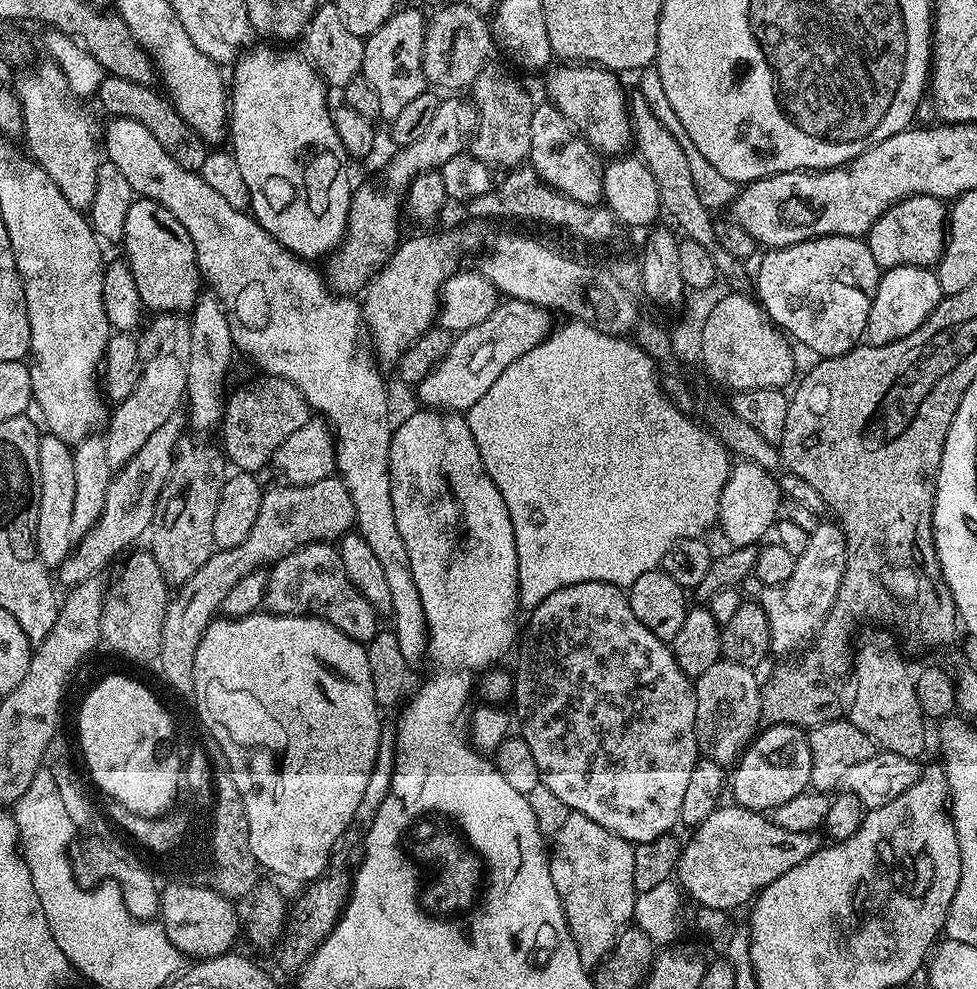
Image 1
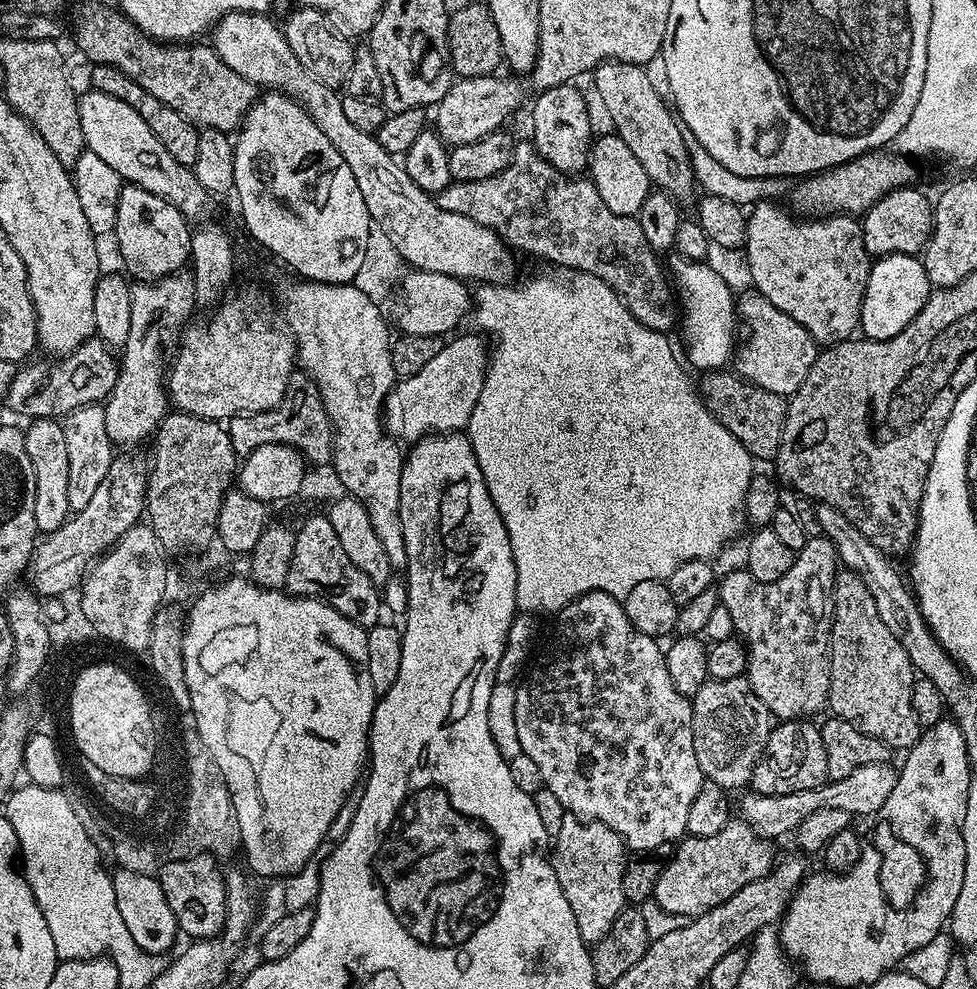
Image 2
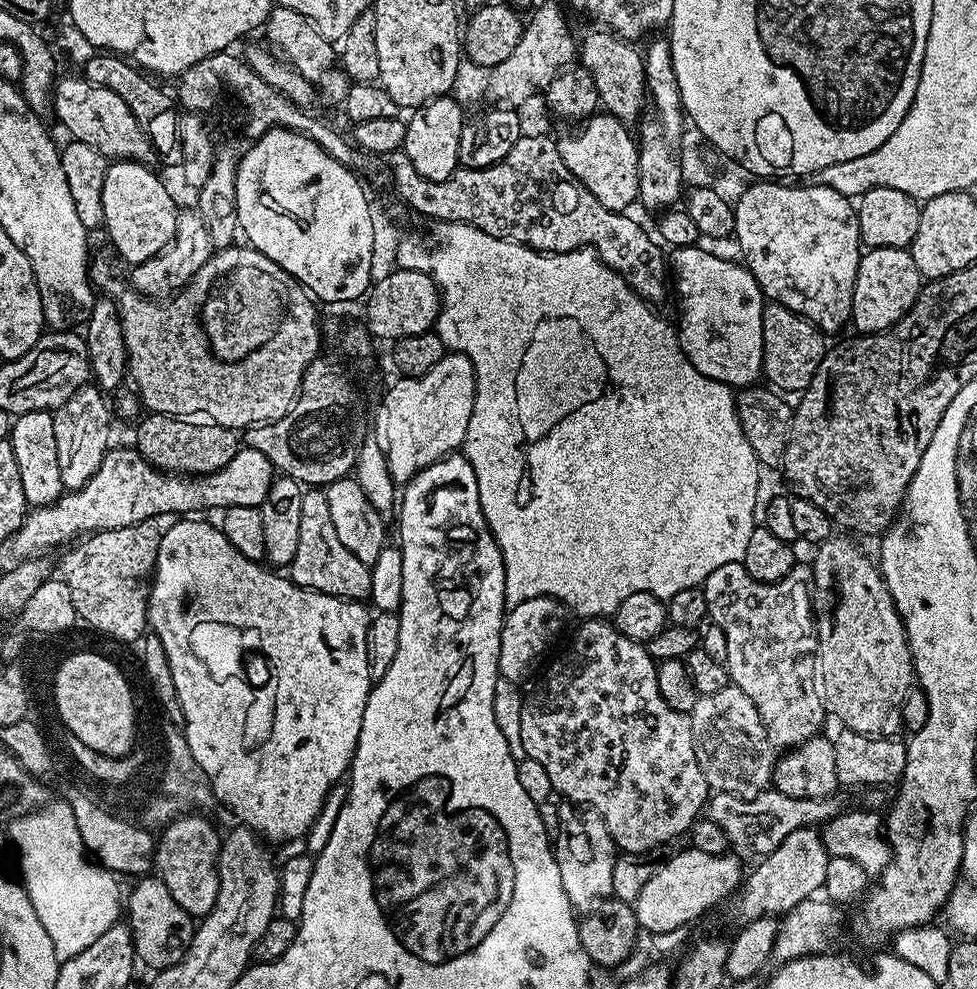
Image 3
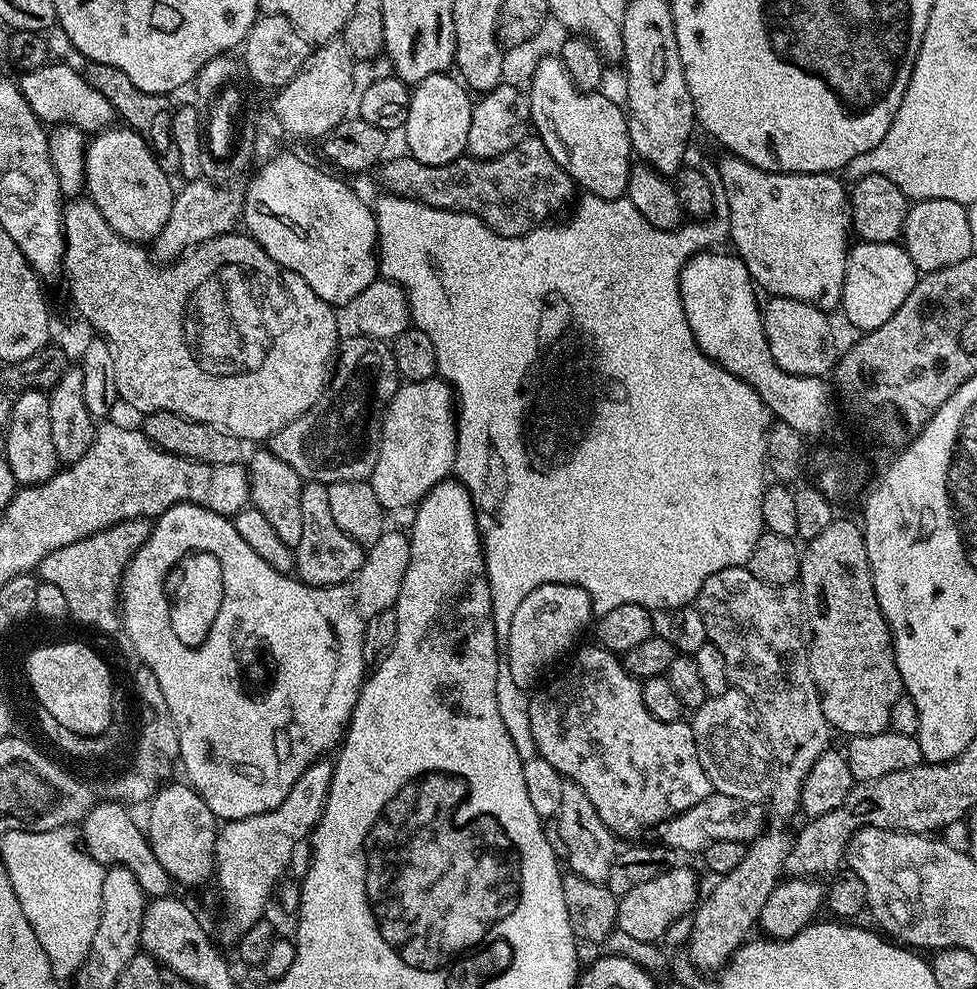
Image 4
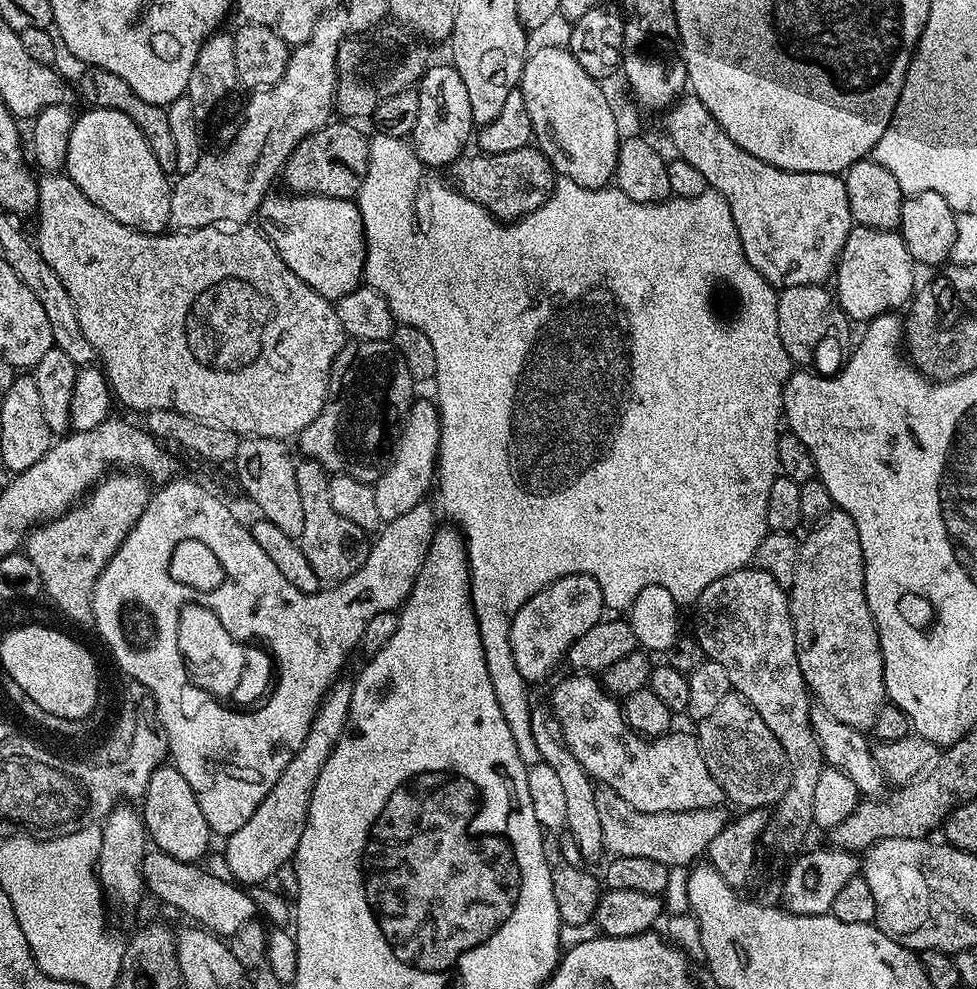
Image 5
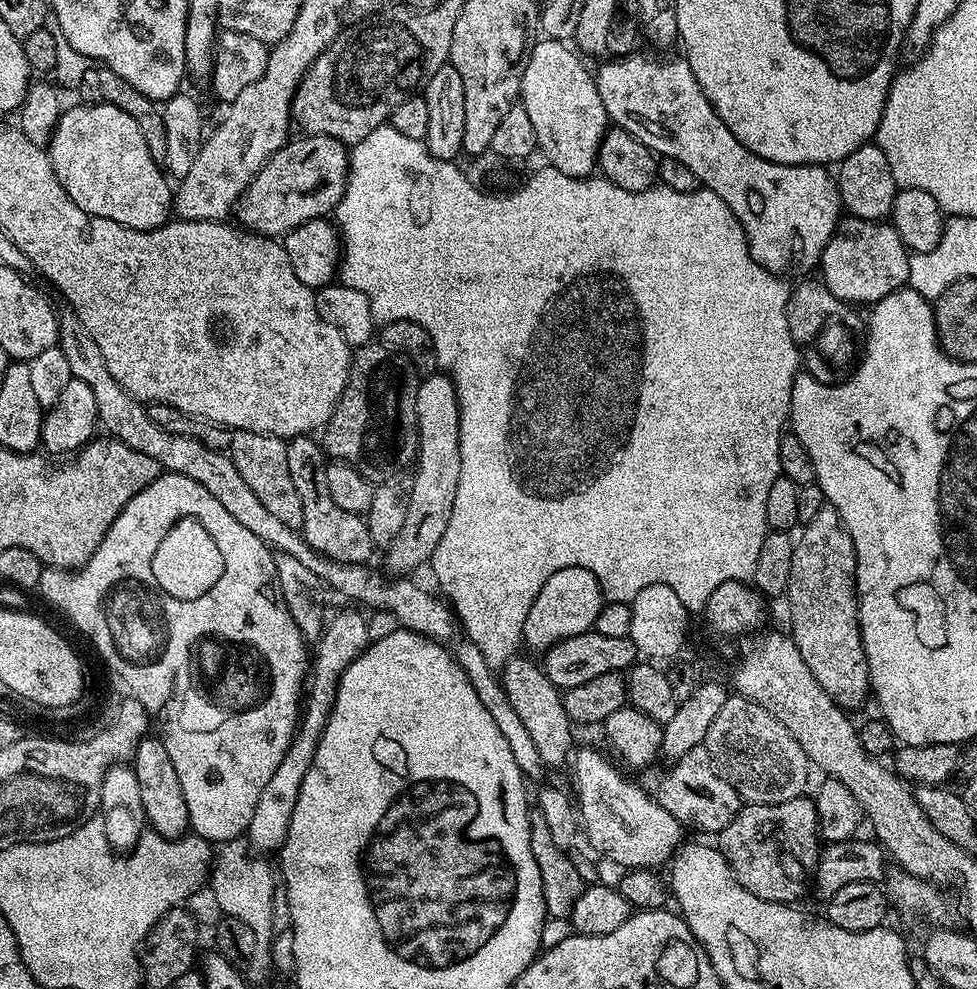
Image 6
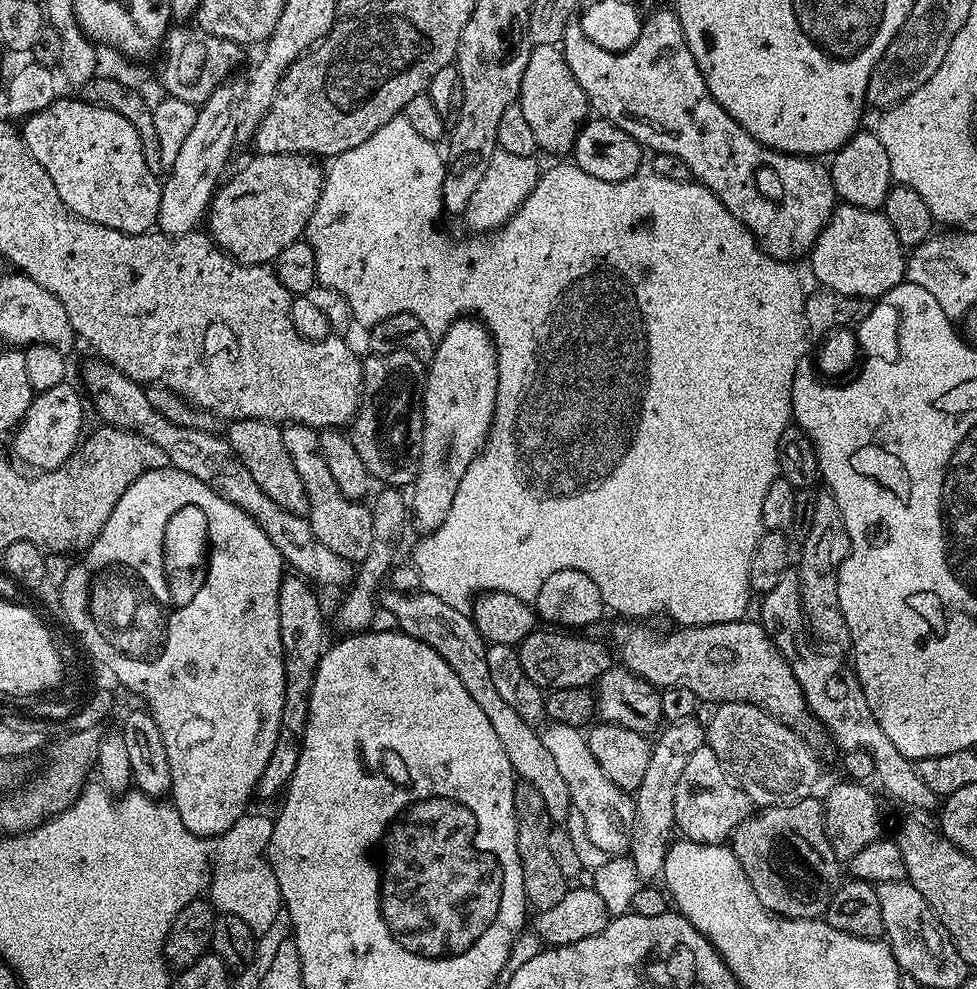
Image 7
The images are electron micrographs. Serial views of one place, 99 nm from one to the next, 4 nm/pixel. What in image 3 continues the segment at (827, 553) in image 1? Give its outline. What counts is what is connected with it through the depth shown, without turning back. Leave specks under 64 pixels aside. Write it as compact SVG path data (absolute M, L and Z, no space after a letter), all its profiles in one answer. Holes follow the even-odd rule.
M743 563L718 566L703 582L708 607L707 619L717 624L726 634L726 667L729 681L742 694L754 702L760 720L773 749L797 748L802 742L817 735L824 724L826 705L818 687L818 661L816 658L816 622L814 619L814 592L810 587L807 567L797 566L773 584L750 578Z

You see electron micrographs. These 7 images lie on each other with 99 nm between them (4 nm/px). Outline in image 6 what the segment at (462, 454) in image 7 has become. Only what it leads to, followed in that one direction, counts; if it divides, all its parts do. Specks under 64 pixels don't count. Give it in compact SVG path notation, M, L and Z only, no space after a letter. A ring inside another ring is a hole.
M428 374L423 377L418 386L418 394L416 395L416 407L414 409L416 413L416 434L418 437L418 447L416 450L416 459L414 461L414 467L416 467L416 473L412 476L412 489L407 489L406 495L408 497L408 505L406 506L406 522L402 522L402 530L398 530L394 541L394 549L396 548L396 568L397 573L408 574L411 568L416 568L419 564L427 565L432 559L434 550L438 546L438 542L442 542L442 534L446 534L446 526L450 522L450 510L454 510L454 494L458 490L458 470L460 469L460 407L458 406L458 398L456 397L456 391L452 385L451 380L443 374Z

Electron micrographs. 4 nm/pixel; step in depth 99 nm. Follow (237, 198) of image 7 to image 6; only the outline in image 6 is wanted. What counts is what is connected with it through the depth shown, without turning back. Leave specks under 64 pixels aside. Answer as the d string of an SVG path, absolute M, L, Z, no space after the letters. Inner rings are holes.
M307 134L299 137L301 140L296 138L289 139L288 143L283 148L278 149L277 152L272 153L272 157L268 159L262 166L262 170L258 170L258 174L248 184L248 189L244 191L243 196L240 197L240 203L235 209L235 219L240 219L245 229L249 233L259 234L261 236L267 236L269 238L283 238L288 235L289 232L295 230L298 226L302 226L306 222L311 220L318 220L327 217L329 214L335 213L336 207L342 202L344 197L344 191L346 190L346 182L348 181L348 158L350 155L349 149L342 143L341 140L335 140L329 136L310 136Z

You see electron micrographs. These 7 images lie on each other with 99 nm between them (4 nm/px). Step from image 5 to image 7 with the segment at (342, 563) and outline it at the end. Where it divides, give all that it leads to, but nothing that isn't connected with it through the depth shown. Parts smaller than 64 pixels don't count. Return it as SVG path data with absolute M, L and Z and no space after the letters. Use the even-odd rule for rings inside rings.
M285 424L280 433L282 443L290 454L290 462L294 462L294 470L298 470L298 478L302 478L306 486L306 496L310 498L306 519L318 542L322 542L322 546L327 546L333 554L338 554L338 558L346 558L353 566L359 565L366 554L370 554L370 546L374 542L371 507L359 500L346 498L346 494L338 490L326 466L326 458L322 458L320 453L320 432L317 429L305 424Z

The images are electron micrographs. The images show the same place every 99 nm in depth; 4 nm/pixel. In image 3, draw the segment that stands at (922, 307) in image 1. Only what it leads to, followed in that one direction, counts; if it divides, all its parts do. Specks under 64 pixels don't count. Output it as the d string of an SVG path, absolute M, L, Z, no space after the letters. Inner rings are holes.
M869 248L860 257L860 265L858 266L858 278L854 278L854 298L852 299L852 318L850 321L851 327L856 327L855 330L860 334L871 334L873 332L885 332L887 328L893 328L895 324L910 310L910 306L914 306L914 302L918 298L922 287L922 277L918 266L914 266L914 258L908 248Z

